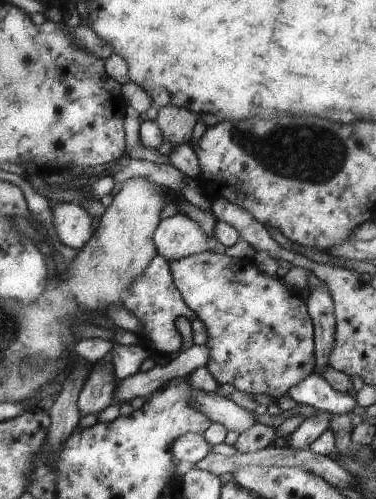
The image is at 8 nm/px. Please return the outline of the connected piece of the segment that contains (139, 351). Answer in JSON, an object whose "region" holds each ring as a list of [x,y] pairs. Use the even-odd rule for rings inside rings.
{"region":[[[114,342],[109,354],[112,356],[112,367],[117,380],[134,375],[139,371],[141,363],[151,356],[148,350],[148,345],[145,342],[137,345],[120,345]]]}

